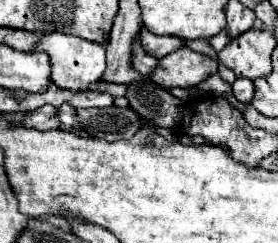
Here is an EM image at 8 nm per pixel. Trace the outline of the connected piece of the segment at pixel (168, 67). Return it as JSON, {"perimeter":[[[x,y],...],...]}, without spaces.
{"perimeter":[[[188,46],[176,50],[162,60],[158,60],[156,70],[150,74],[152,82],[172,90],[172,88],[190,88],[208,78],[208,74],[218,72],[218,62],[210,60],[204,54],[192,52]]]}

